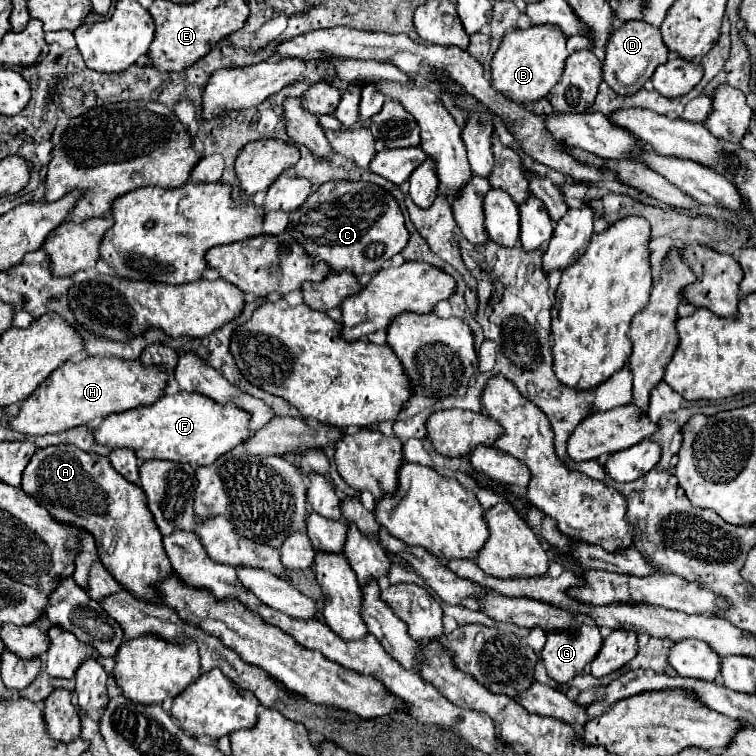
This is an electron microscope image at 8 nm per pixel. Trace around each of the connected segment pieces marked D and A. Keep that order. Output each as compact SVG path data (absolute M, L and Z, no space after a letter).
M642 20L624 22L616 32L612 32L604 50L606 50L606 60L602 66L604 82L608 82L608 86L622 96L638 92L644 86L644 82L654 74L654 70L668 60L668 48L662 40L660 30Z
M58 444L58 446L46 446L36 450L34 458L24 468L22 476L22 490L36 498L56 520L62 520L66 524L76 524L86 532L92 534L98 544L100 562L110 570L110 574L134 596L144 598L148 602L160 602L156 596L156 584L166 578L172 572L172 564L162 548L162 534L158 532L158 526L154 524L154 518L150 516L150 510L146 508L146 494L140 486L128 482L122 474L118 474L108 456L98 456L84 452L80 448L74 448L72 444Z

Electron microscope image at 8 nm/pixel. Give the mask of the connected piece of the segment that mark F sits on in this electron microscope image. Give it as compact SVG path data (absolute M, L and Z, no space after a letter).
M176 392L172 396L164 394L160 396L154 404L150 406L138 406L120 414L110 414L106 416L100 426L94 430L94 440L102 446L108 448L130 448L136 452L138 460L146 462L146 460L172 460L172 462L190 462L190 464L212 464L218 456L230 452L234 446L242 444L248 436L250 436L250 428L248 428L248 420L250 416L236 408L234 404L218 404L208 396L202 394L190 394L190 392Z

